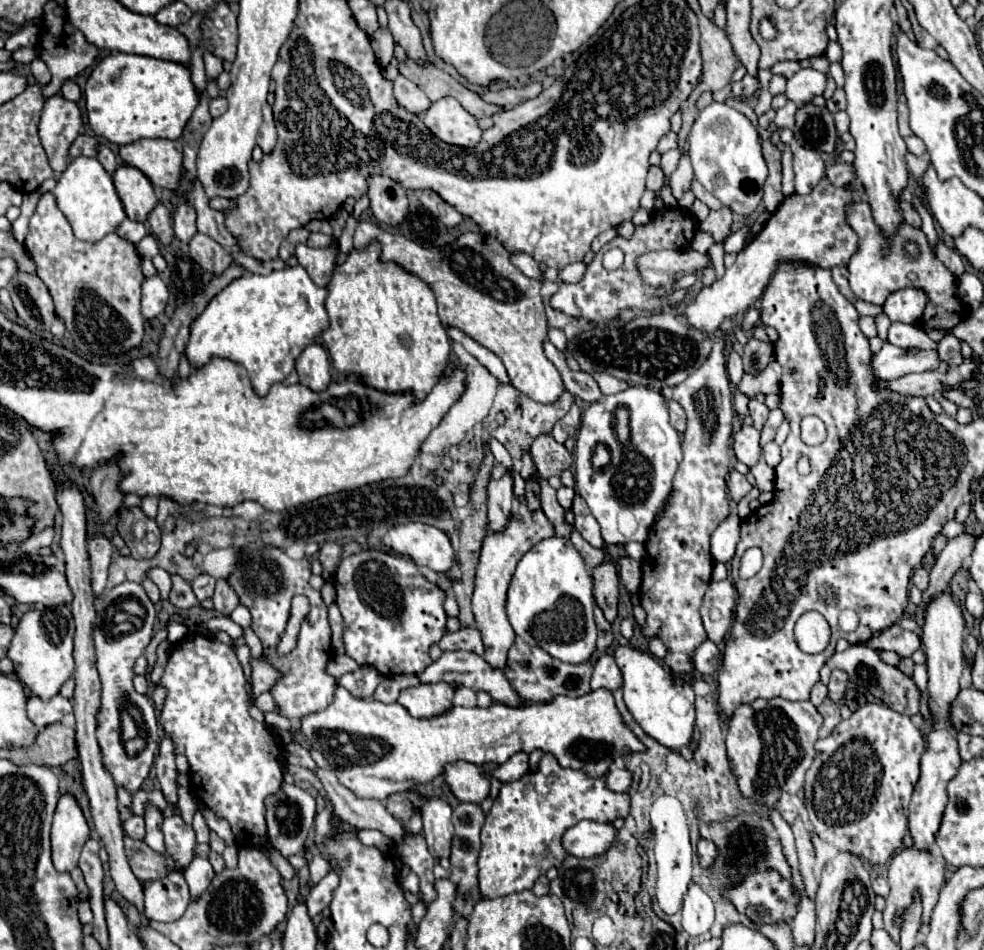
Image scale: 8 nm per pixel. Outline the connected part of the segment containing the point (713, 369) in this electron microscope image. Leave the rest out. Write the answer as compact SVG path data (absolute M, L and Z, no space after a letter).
M714 338L714 348L708 356L708 360L690 374L682 384L674 388L672 398L686 410L688 416L688 428L684 432L682 450L684 458L678 466L678 472L674 476L674 492L670 496L670 504L664 512L664 516L654 524L650 538L646 542L646 556L642 560L642 586L640 586L640 604L648 614L646 628L642 628L642 634L646 638L658 636L668 646L668 656L664 658L666 666L672 672L692 672L692 652L696 646L700 646L706 640L706 630L700 620L700 606L702 596L710 584L712 576L712 558L710 558L710 536L716 530L716 526L730 514L730 502L726 494L726 474L728 474L728 448L732 438L732 390L730 380L726 376L726 344L722 338Z

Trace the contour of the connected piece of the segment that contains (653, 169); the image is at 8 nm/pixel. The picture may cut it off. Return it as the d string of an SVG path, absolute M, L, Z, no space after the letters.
M650 166L648 178L646 178L646 188L652 190L652 192L656 192L662 186L662 182L664 182L664 174L662 174L660 166Z

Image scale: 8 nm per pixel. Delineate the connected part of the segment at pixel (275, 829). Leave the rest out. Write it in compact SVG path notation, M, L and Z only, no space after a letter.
M282 782L280 790L276 794L268 796L266 802L266 826L268 826L268 840L278 848L282 856L292 856L298 854L304 846L304 840L308 836L308 830L312 828L316 816L316 800L298 788L296 784Z

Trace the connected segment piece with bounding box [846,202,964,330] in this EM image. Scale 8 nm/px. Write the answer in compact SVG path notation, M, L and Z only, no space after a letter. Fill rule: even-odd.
M866 202L848 206L846 216L848 216L848 224L858 234L858 250L852 256L852 260L848 262L848 272L850 272L848 280L850 280L852 292L860 300L866 300L872 304L884 304L892 292L906 288L906 286L914 286L914 288L922 288L928 294L928 306L918 322L918 326L922 330L930 330L930 328L950 330L964 318L964 312L962 312L964 308L962 308L960 300L956 298L956 278L950 274L950 270L940 260L936 260L922 230L902 224L898 234L894 234L894 238L892 238L892 246L888 246L880 228L874 224L870 206ZM906 242L918 244L920 252L916 258L906 256L906 252L904 252Z

